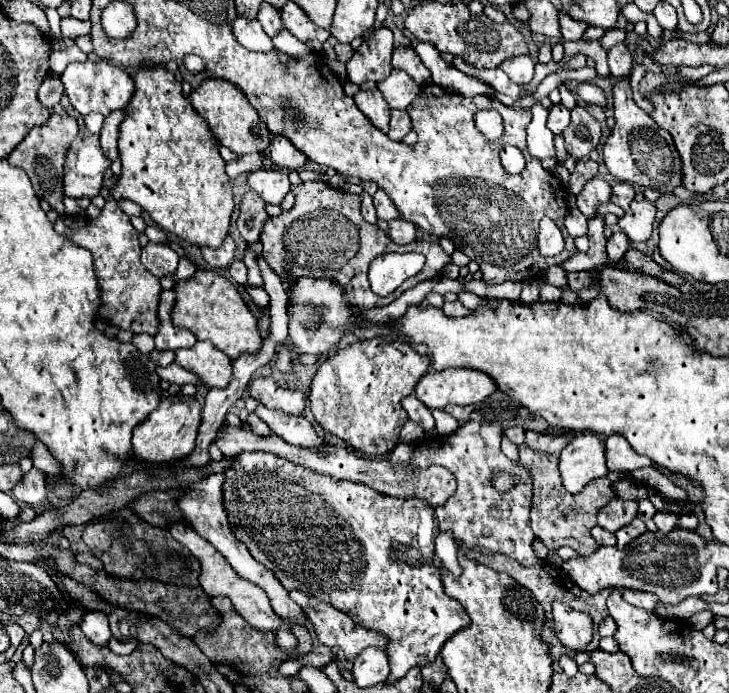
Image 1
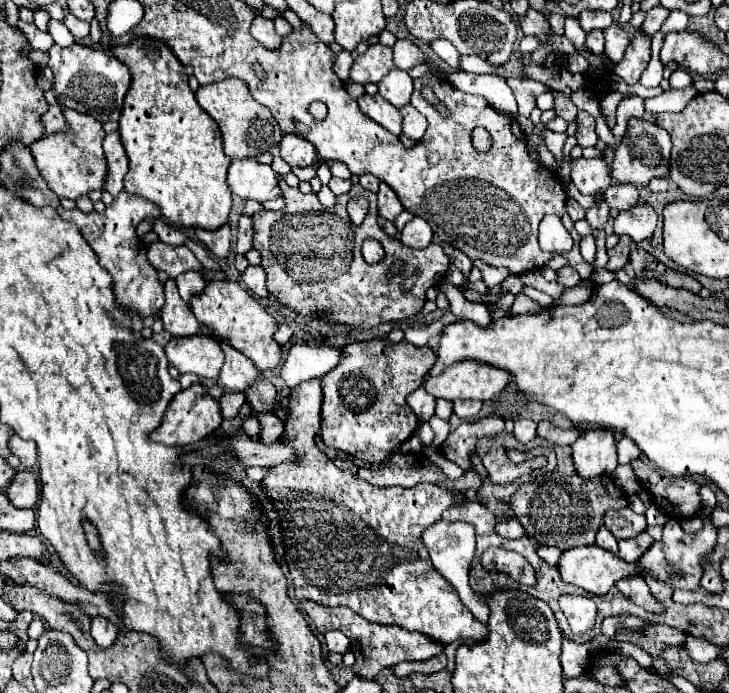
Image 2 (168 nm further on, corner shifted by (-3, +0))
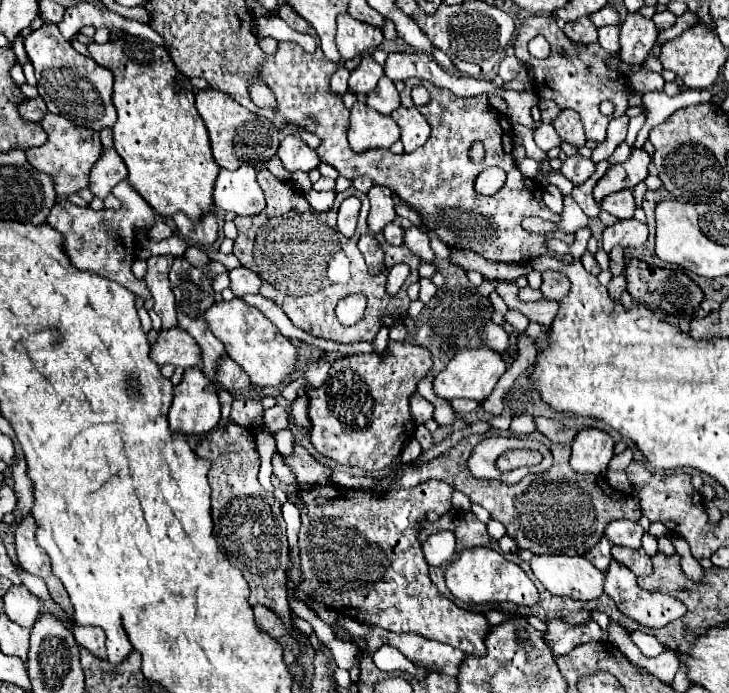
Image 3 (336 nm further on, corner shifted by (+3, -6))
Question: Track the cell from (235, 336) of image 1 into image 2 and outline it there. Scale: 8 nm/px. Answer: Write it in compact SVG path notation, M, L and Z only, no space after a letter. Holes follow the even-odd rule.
M212 280L212 282L208 282L206 288L202 290L202 294L192 296L190 308L192 308L194 316L198 318L198 322L200 322L202 326L206 326L206 328L212 330L212 336L214 336L214 338L228 342L232 348L236 348L238 352L242 352L244 356L248 356L248 358L254 362L254 366L256 366L258 370L272 370L272 368L278 366L278 362L280 362L280 358L282 358L282 350L280 350L280 346L274 342L274 338L272 338L272 334L276 332L276 320L264 310L264 306L262 306L256 298L252 298L252 296L250 296L244 288L240 288L236 282L230 282L230 280Z

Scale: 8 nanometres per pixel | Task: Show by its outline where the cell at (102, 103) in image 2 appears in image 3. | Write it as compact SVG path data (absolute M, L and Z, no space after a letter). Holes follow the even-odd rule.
M44 24L42 28L34 30L26 40L24 40L24 48L26 48L26 54L34 66L34 72L36 72L36 88L38 88L38 94L42 96L42 100L46 102L48 110L52 114L60 114L60 116L66 116L70 122L78 124L78 126L84 126L84 128L90 128L90 130L96 130L100 132L102 128L112 128L114 126L114 120L116 120L116 108L112 104L112 84L114 84L114 74L108 70L108 68L102 68L98 66L90 56L82 56L78 54L68 40L62 38L60 30L56 24Z

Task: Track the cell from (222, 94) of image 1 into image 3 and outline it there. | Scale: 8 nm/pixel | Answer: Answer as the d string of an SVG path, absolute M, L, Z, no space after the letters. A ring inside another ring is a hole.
M214 88L200 90L196 94L196 108L208 128L212 154L220 168L236 170L238 166L242 166L246 162L258 166L258 164L268 162L276 154L278 144L280 144L278 128L266 118L258 120L256 114L252 114L250 110L240 106L234 98L226 96L224 92L218 92Z

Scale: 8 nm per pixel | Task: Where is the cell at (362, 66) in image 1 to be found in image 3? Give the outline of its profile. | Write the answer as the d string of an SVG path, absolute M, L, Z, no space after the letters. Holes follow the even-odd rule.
M364 54L362 62L358 64L358 68L350 74L350 90L352 92L362 92L368 94L376 88L378 78L384 74L382 66L372 58L372 54Z

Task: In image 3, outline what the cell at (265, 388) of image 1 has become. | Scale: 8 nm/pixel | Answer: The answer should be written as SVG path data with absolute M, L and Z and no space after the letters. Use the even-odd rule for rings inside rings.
M184 256L180 258L174 258L172 266L170 266L170 288L176 296L176 314L178 314L178 326L182 330L186 330L194 340L196 344L200 346L200 352L202 352L202 370L208 378L214 378L214 360L218 360L218 356L224 356L224 348L222 344L218 342L218 338L210 332L206 320L204 320L204 312L211 307L215 302L214 290L212 290L212 278L216 274L226 272L224 265L217 261L211 261L210 264L206 264L204 268L198 268L194 266L192 262L188 262Z

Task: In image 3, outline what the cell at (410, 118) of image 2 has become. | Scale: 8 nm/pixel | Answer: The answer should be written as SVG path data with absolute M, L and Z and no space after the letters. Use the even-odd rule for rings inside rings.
M400 106L390 116L394 118L394 122L402 130L402 138L400 140L404 142L404 150L406 152L412 152L412 150L420 148L428 140L430 126L428 126L426 118L418 112L416 106L412 106L412 108Z

